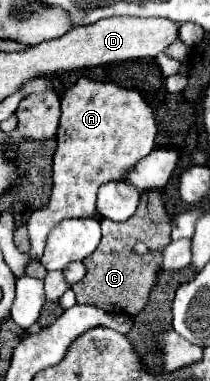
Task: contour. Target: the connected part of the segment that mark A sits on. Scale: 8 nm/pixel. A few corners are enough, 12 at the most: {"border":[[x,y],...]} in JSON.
{"border":[[79,78],[61,96],[49,204],[31,260],[141,162],[157,122],[137,90]]}

